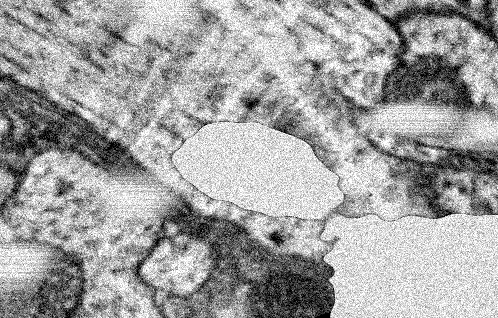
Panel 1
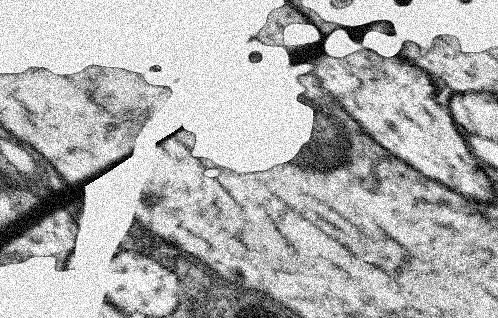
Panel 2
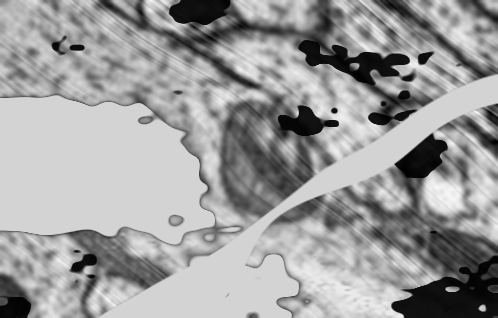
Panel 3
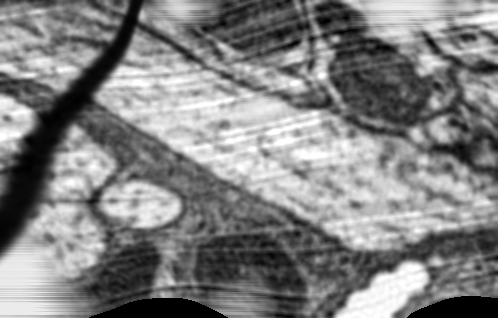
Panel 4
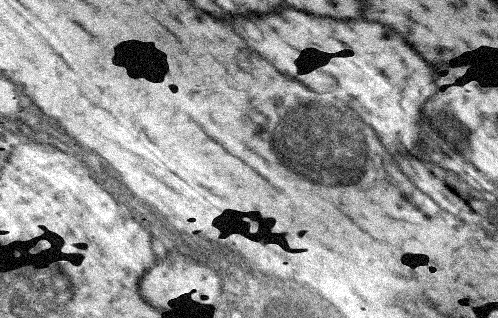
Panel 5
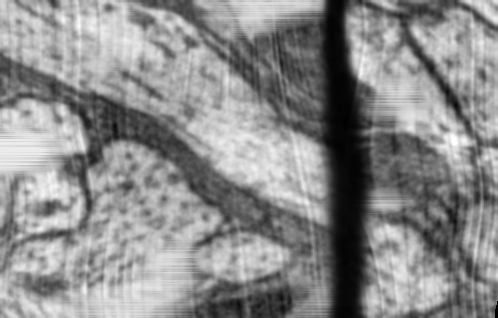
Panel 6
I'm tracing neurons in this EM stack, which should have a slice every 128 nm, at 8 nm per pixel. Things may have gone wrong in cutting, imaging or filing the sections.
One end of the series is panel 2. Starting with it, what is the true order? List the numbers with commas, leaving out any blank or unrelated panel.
2, 3, 5, 1, 4, 6

